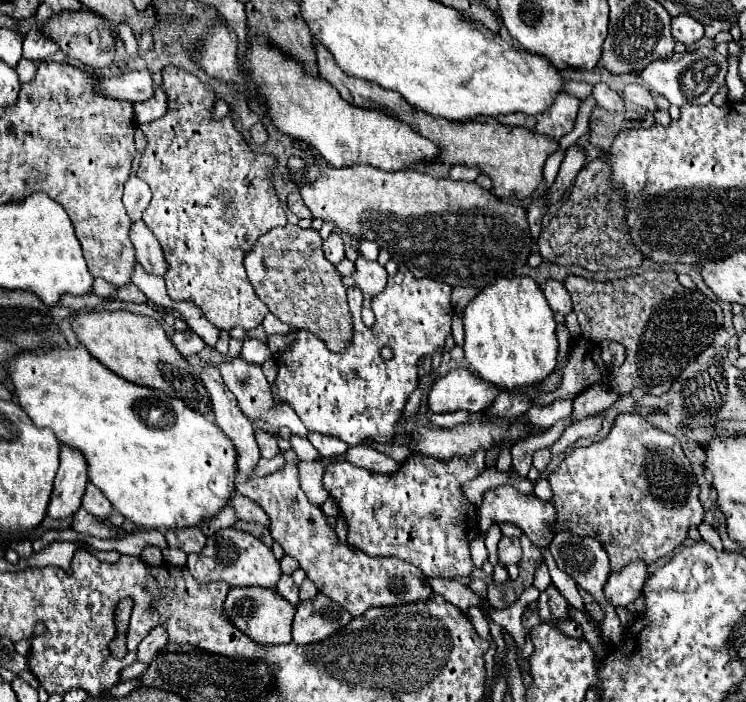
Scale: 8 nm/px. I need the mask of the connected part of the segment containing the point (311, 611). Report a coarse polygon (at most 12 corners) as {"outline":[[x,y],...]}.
{"outline":[[332,598],[296,606],[292,642],[312,644],[352,620]]}

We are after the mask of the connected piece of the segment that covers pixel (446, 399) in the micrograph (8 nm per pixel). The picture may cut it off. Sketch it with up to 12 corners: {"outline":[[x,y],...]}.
{"outline":[[454,368],[428,392],[432,412],[486,412],[498,388]]}

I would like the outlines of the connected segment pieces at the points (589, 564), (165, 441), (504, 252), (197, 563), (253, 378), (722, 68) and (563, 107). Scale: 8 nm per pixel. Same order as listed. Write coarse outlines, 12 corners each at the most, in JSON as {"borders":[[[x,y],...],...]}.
{"borders":[[[556,532],[548,544],[558,568],[590,592],[606,616],[602,592],[608,554],[592,536]],[[84,346],[8,374],[38,428],[140,528],[236,492],[232,440]],[[306,166],[314,218],[416,278],[526,264],[526,210],[416,168]],[[236,528],[210,536],[186,568],[198,582],[274,588],[272,550]],[[234,358],[220,366],[250,420],[308,430],[288,404],[276,404],[262,368]],[[714,48],[672,54],[636,72],[670,104],[708,104],[726,86]],[[556,96],[548,112],[536,114],[536,132],[560,140],[572,132],[580,100]]]}

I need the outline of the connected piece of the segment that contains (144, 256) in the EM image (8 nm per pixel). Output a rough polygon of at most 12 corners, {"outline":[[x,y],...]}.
{"outline":[[142,220],[132,224],[130,242],[148,274],[166,274],[162,248]]}

